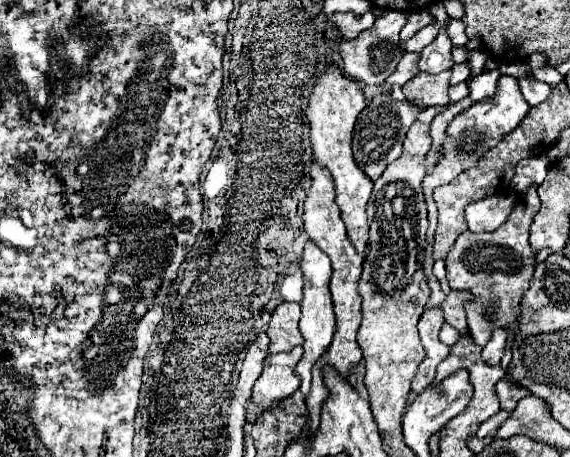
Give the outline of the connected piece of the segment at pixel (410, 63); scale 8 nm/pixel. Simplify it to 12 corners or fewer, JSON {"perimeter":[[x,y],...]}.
{"perimeter":[[404,52],[396,72],[386,80],[404,86],[420,72],[420,54]]}

